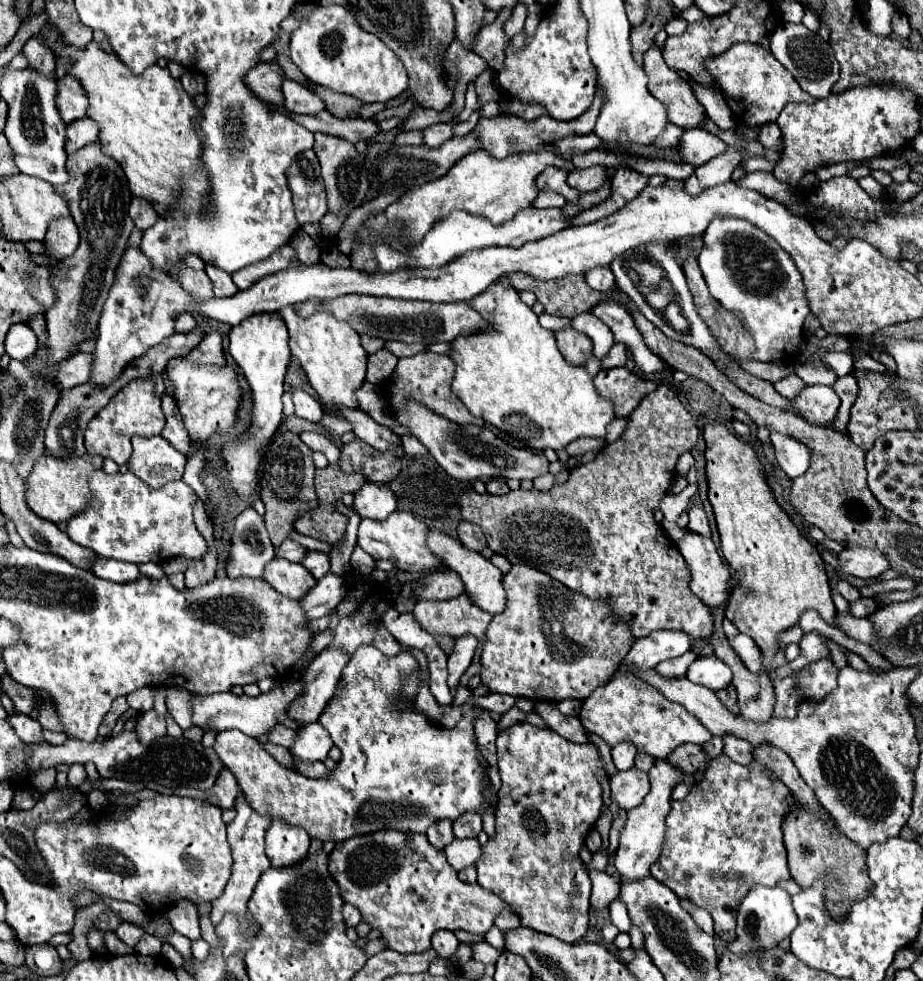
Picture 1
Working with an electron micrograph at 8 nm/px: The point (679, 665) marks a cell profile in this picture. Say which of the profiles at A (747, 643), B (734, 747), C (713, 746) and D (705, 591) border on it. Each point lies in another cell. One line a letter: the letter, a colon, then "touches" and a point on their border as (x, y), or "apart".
A: apart
B: apart
C: apart
D: apart

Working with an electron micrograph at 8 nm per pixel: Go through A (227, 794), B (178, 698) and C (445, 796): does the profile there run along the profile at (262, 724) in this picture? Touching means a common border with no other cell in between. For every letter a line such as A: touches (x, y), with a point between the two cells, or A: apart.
A: apart
B: touches (189, 711)
C: touches (241, 732)

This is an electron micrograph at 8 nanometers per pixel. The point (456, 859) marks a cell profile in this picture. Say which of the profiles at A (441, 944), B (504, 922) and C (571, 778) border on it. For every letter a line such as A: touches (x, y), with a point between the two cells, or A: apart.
A: apart
B: apart
C: touches (480, 856)

